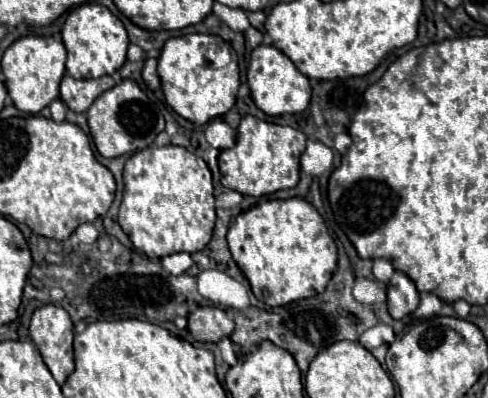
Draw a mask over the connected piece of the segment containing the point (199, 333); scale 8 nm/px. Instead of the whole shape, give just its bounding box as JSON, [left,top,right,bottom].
[188,307,234,341]

